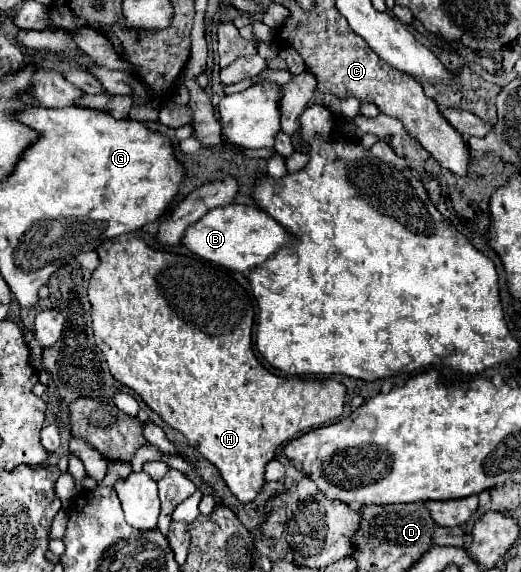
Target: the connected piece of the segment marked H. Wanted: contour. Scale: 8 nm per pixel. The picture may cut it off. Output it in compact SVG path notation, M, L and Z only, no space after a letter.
M130 238L130 240L122 240L122 242L102 242L98 248L98 256L100 256L100 266L94 270L90 284L88 284L88 292L90 292L90 304L92 304L92 328L94 328L94 340L98 344L98 348L102 350L110 374L124 386L128 386L130 390L134 390L148 408L152 408L170 428L182 432L188 440L190 446L196 446L198 452L210 460L218 470L222 480L226 482L226 486L230 488L230 492L242 502L248 504L252 502L262 486L264 486L264 466L276 456L276 450L280 444L290 442L290 438L298 438L300 434L320 428L324 424L330 424L332 420L338 420L342 416L342 408L344 408L344 396L346 396L346 388L342 382L338 380L306 380L306 378L296 378L296 376L276 376L272 372L268 372L258 358L252 352L252 322L254 322L254 302L250 298L248 292L244 292L244 288L230 278L220 266L210 264L202 258L188 258L188 256L178 256L172 252L164 252L158 248L150 248L148 244L144 244L142 238Z

